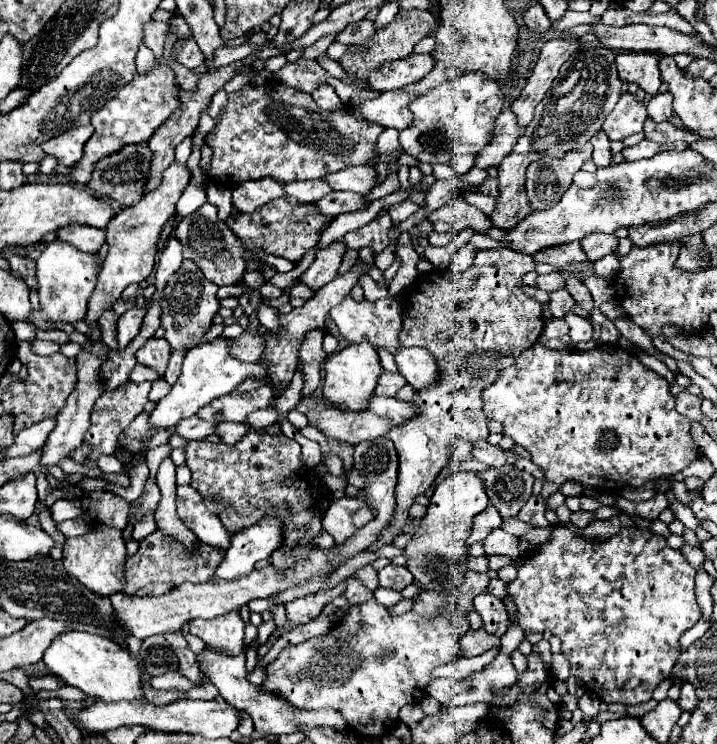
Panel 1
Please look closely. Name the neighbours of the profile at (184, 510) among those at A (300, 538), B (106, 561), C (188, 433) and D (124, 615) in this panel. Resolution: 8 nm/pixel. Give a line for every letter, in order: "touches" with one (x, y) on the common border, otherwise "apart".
A: touches (223, 526)
B: apart
C: apart
D: apart

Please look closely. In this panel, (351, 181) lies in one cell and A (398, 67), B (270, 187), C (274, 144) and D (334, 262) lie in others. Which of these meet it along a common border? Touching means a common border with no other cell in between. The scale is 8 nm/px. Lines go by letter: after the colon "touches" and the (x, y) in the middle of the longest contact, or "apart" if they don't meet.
A: apart
B: apart
C: touches (345, 167)
D: apart

